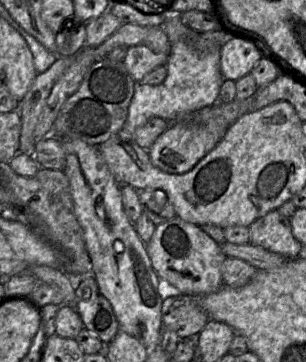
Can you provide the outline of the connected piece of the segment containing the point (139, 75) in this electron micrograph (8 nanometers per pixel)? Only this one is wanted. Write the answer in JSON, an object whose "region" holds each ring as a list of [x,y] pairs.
{"region":[[[143,44],[130,46],[123,63],[136,83],[156,67],[166,65],[168,54],[155,53]]]}

